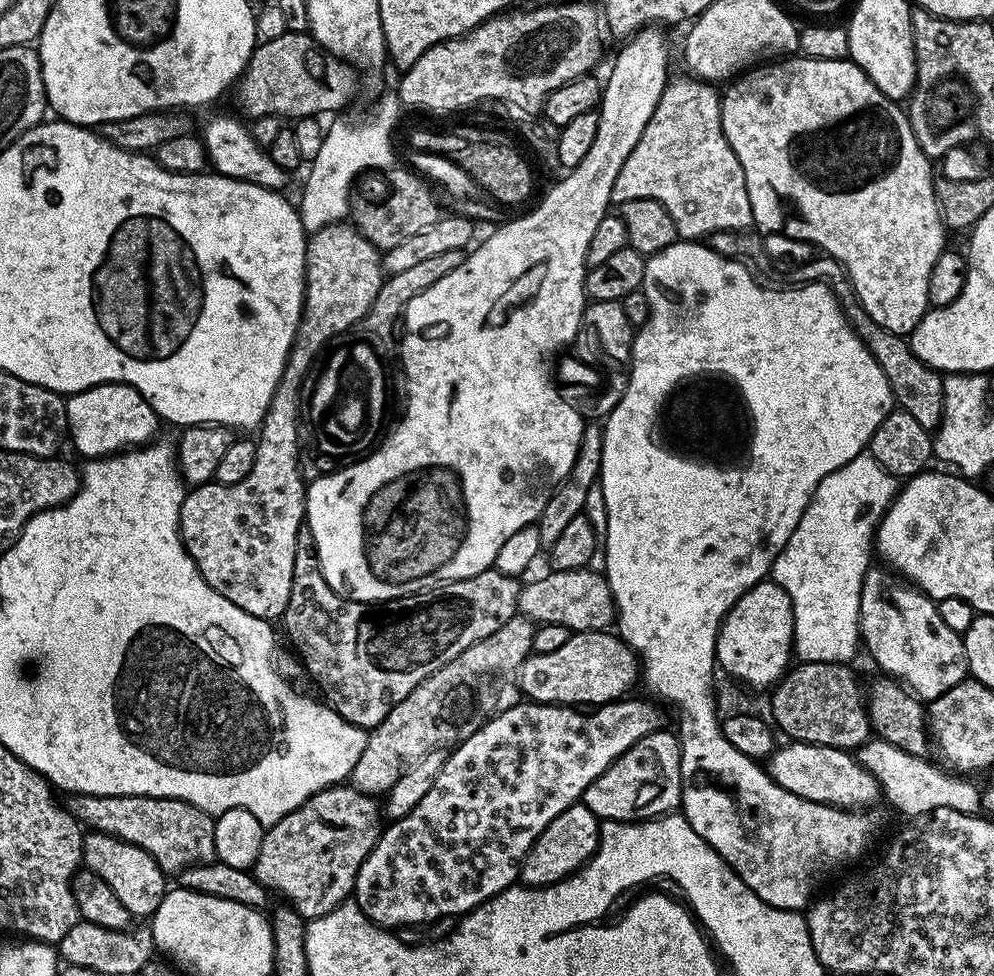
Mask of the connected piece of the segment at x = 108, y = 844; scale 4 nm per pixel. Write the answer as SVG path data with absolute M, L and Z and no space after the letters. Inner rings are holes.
M89 831L84 837L83 867L89 872L98 874L114 894L118 894L122 906L133 918L150 918L158 910L166 891L166 874L158 866L158 862L146 850L134 846L130 842L120 840L117 836L108 836L105 832Z

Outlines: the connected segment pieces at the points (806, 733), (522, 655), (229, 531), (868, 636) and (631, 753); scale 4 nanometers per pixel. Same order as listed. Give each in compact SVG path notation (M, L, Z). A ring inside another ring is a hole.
M826 662L797 663L789 667L770 692L771 723L779 731L781 728L792 742L825 744L845 750L859 748L870 739L868 705L865 693L860 693L860 684L850 669L848 664Z
M512 616L510 622L504 623L499 630L494 630L494 634L482 638L482 642L474 642L474 646L466 646L466 650L462 650L458 658L446 662L442 670L430 674L430 678L426 678L418 687L410 690L410 694L406 694L406 698L402 698L402 702L398 702L398 706L394 706L390 714L386 714L386 718L382 718L382 722L378 722L378 726L368 732L366 750L362 750L362 758L358 758L350 777L351 787L369 794L387 794L394 782L398 782L402 774L414 770L414 766L418 766L418 762L422 762L426 754L459 744L498 714L521 703L518 673L525 660L533 655L532 643L536 629L537 625L524 616Z
M351 223L331 224L308 236L304 267L304 315L300 318L300 329L296 332L296 341L292 343L288 364L274 390L264 422L258 429L254 470L250 470L242 482L195 485L185 495L180 507L180 537L184 549L190 558L194 558L194 566L198 566L204 581L218 590L222 598L230 598L238 610L246 610L246 614L254 614L254 618L279 621L290 602L294 546L298 542L298 530L306 520L306 480L300 477L300 432L296 429L296 415L302 412L301 387L324 345L361 323L385 279L381 249L375 248Z
M869 567L864 575L860 595L860 639L863 647L868 647L873 662L884 671L881 673L907 686L921 701L937 700L942 694L946 694L946 690L950 690L950 686L958 686L958 682L968 676L968 663L961 633L950 630L950 626L942 622L937 601L925 596L919 588L905 582L887 567L879 567Z
M661 730L646 734L630 750L618 757L590 786L586 786L582 803L596 815L596 819L606 820L654 820L658 816L675 813L680 803L680 741L675 731Z

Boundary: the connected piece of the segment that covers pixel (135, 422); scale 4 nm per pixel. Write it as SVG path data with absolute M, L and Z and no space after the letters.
M95 384L81 392L73 392L66 400L70 444L84 455L84 458L115 456L125 450L143 446L157 435L156 412L142 398L137 388L129 384Z

